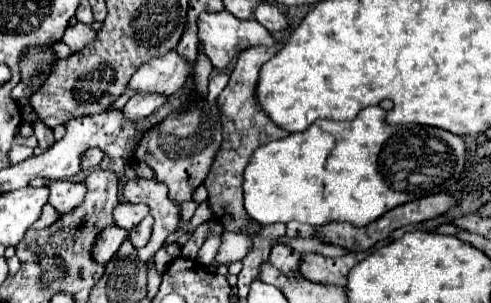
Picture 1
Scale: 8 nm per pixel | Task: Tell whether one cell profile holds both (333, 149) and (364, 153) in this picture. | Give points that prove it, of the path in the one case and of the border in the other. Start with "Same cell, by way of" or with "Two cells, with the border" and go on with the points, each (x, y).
Same cell, by way of (349, 148)

